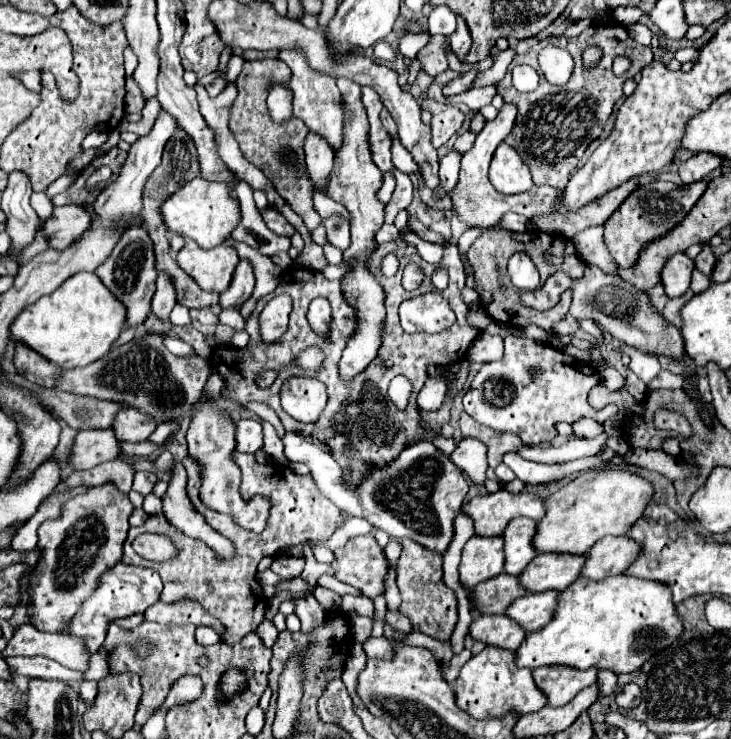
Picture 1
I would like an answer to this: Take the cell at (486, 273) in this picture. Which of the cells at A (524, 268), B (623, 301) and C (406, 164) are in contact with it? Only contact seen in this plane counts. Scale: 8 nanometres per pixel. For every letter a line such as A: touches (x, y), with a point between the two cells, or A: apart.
A: touches (507, 271)
B: touches (549, 307)
C: apart

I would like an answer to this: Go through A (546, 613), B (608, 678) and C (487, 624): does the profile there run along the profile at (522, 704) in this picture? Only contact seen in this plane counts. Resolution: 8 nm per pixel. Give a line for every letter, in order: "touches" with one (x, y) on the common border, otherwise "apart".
A: apart
B: apart
C: touches (501, 647)

